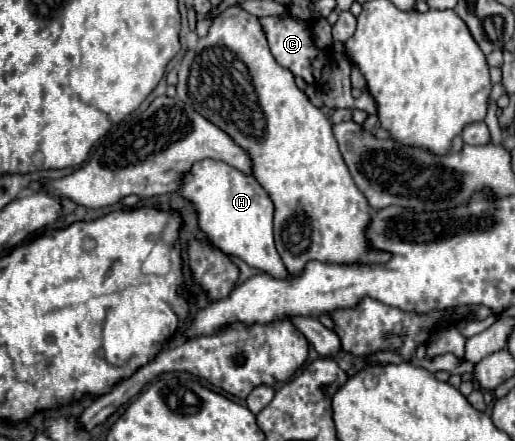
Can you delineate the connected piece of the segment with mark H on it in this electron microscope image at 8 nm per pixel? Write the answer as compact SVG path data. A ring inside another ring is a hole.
M203 159L185 177L181 195L195 205L199 227L217 249L241 257L247 265L271 273L271 277L291 277L273 243L273 203L253 177L223 161Z

